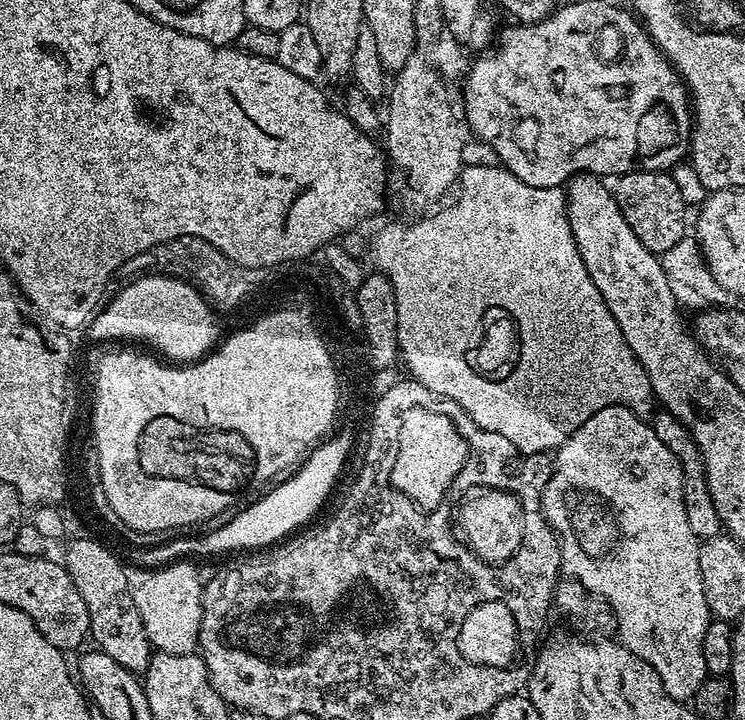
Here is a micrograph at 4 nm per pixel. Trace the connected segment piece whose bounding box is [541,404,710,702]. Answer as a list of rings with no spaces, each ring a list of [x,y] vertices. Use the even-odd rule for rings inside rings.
[[[615,404],[606,406],[598,410],[574,434],[566,443],[555,449],[554,459],[551,461],[552,473],[549,481],[546,482],[545,490],[541,494],[541,510],[546,523],[551,528],[560,548],[560,562],[563,575],[573,576],[582,587],[588,592],[593,592],[596,596],[601,596],[606,603],[612,607],[612,612],[616,615],[616,632],[619,643],[625,648],[629,648],[638,658],[642,658],[658,674],[666,694],[670,698],[681,702],[691,701],[698,686],[708,679],[706,670],[706,658],[702,658],[702,634],[706,634],[706,626],[710,619],[710,613],[706,604],[706,597],[702,588],[702,571],[699,569],[699,550],[701,541],[690,530],[688,517],[690,515],[684,496],[684,472],[680,469],[680,460],[664,445],[664,440],[648,425],[641,417],[633,414],[626,406]]]

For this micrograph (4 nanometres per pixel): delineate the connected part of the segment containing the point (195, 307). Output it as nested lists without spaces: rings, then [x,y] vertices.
[[[143,275],[133,279],[89,321],[86,333],[96,342],[134,340],[152,346],[155,353],[174,364],[195,363],[209,355],[221,341],[220,322],[210,302],[190,283],[162,275]]]

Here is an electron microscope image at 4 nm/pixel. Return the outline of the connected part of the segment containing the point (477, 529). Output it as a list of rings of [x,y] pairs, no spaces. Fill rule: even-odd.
[[[487,489],[468,499],[454,514],[454,531],[466,545],[486,564],[503,564],[518,550],[523,538],[522,507],[516,496],[504,489]]]

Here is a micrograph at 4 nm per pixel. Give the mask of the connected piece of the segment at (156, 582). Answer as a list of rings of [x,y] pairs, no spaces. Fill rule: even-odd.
[[[173,562],[149,571],[140,585],[131,589],[132,604],[142,618],[148,643],[157,652],[190,654],[200,643],[202,622],[202,598],[205,581],[190,562]]]

